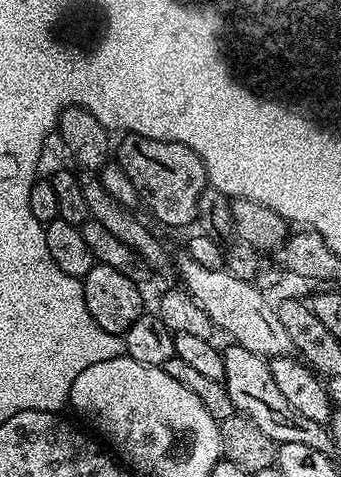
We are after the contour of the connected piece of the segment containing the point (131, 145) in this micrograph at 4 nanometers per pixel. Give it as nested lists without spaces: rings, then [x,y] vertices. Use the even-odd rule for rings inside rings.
[[[126,133],[121,143],[115,146],[116,165],[127,172],[127,177],[131,184],[135,184],[137,193],[142,203],[149,205],[149,210],[165,226],[189,226],[192,222],[198,221],[197,209],[199,208],[199,198],[203,195],[207,187],[203,160],[191,148],[187,148],[178,142],[160,142],[147,136]]]

